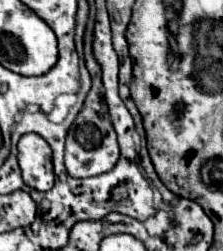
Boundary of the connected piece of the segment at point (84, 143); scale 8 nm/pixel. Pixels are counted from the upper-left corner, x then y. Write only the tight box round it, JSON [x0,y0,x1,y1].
[65,50,119,178]

